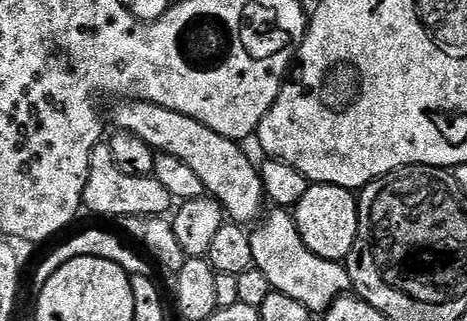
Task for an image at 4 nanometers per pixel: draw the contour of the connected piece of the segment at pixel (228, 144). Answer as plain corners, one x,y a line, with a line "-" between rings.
144,100
123,102
118,106
120,108
115,112
114,127
136,136
156,154
181,158
181,162
185,162
185,166
189,166
193,174
201,178
207,195
215,198
234,223
251,226
264,215
263,179
257,164
243,153
242,143
217,134
217,130
209,130
209,126
185,114
165,110

